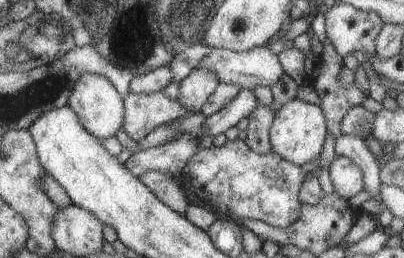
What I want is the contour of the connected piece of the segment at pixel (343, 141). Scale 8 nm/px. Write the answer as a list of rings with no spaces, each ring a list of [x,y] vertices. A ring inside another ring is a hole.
[[[341,134],[338,139],[336,139],[336,154],[338,156],[342,155],[345,157],[348,157],[351,159],[352,162],[355,163],[356,166],[359,167],[360,170],[363,171],[363,190],[367,190],[370,192],[370,195],[375,200],[380,201],[381,204],[383,204],[383,200],[381,199],[381,166],[378,162],[378,160],[375,158],[373,153],[371,153],[366,146],[366,143],[364,140]]]

